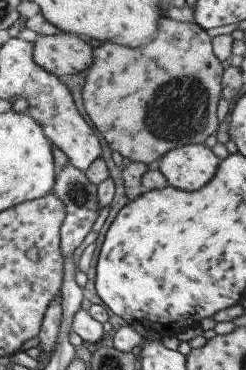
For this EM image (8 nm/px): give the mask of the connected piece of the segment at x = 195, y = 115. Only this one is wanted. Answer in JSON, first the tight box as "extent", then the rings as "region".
{"extent":[82,17,224,165],"region":[[[159,17],[157,32],[145,46],[127,48],[114,42],[102,42],[93,49],[93,62],[84,75],[82,103],[91,124],[112,151],[116,150],[130,161],[147,165],[171,149],[203,145],[207,136],[215,134],[218,126],[215,110],[224,69],[213,54],[211,39],[195,23]]]}

